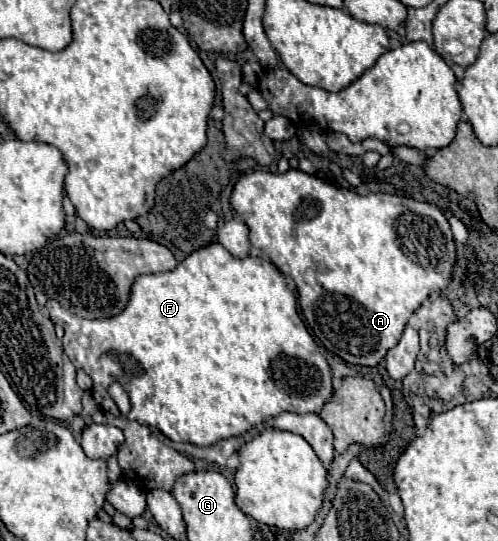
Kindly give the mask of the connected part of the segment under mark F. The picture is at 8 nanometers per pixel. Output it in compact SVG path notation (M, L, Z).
M219 243L199 247L197 251L187 255L175 269L171 269L167 273L139 275L133 281L129 301L127 301L125 309L119 315L105 317L105 319L85 319L85 317L73 315L65 307L61 307L57 301L47 301L45 307L49 311L51 321L65 329L63 347L65 347L67 357L71 359L71 363L77 369L83 369L93 379L93 399L97 401L97 405L101 403L101 399L97 399L97 391L103 391L101 387L105 387L105 393L107 393L109 383L117 381L117 383L123 385L123 389L127 391L127 395L131 399L131 411L129 411L127 417L141 423L141 425L157 427L171 441L189 441L193 445L213 445L213 443L217 443L221 439L241 435L247 429L255 427L257 423L263 423L267 417L277 417L281 411L317 413L323 407L323 403L329 401L329 395L333 393L333 389L331 389L331 369L329 369L323 353L319 351L317 343L311 339L307 327L303 325L303 321L301 321L301 317L297 313L295 295L287 287L285 277L279 273L279 269L271 261L267 261L263 257L237 259L225 247L221 247Z

